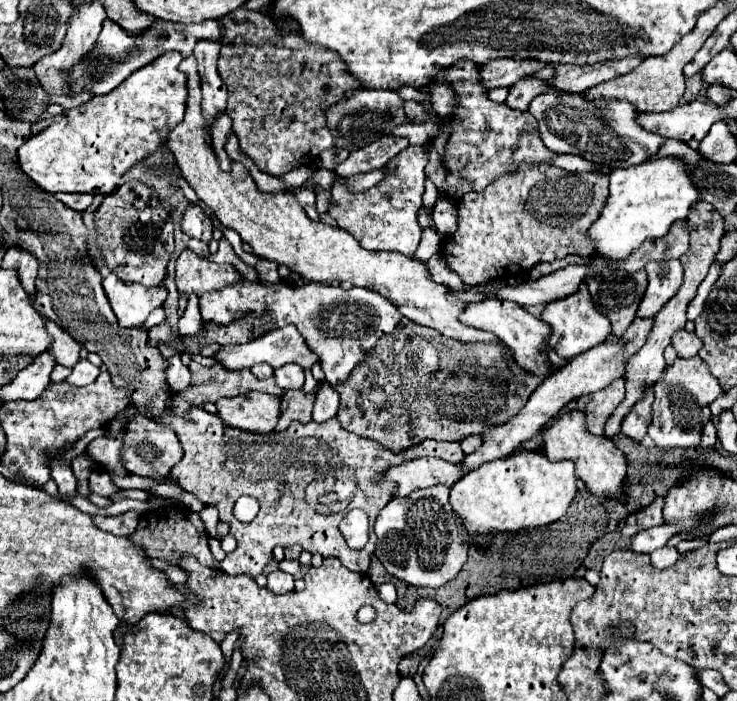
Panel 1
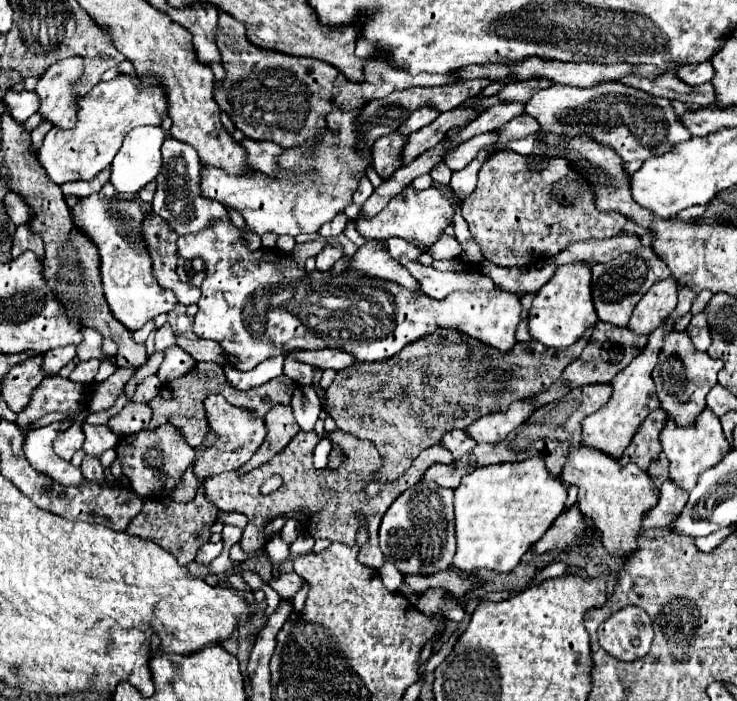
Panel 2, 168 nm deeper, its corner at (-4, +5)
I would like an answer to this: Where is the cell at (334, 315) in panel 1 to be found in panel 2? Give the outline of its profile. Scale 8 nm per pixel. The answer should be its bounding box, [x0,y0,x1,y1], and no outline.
[178,215,522,371]

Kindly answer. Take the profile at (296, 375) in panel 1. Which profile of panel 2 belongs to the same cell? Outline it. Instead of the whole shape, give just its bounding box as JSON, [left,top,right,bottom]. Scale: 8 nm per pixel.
[292,385,322,431]

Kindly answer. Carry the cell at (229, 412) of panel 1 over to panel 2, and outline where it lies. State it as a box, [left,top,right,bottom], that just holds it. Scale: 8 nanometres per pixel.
[194,395,268,481]

